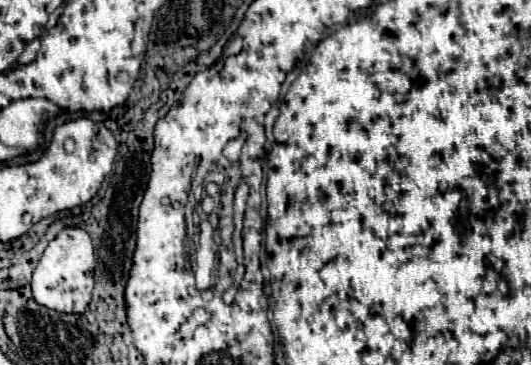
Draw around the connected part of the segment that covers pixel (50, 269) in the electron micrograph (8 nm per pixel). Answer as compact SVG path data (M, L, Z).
M63 228L63 232L59 232L57 238L47 244L33 272L31 289L37 304L67 314L85 312L93 290L93 268L95 268L95 250L89 234L81 228Z

